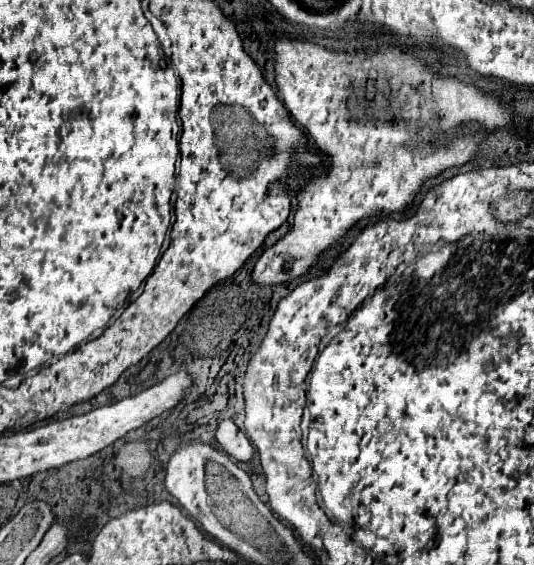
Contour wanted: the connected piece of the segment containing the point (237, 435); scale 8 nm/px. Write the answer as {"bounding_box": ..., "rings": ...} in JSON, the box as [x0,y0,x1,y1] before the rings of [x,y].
{"bounding_box":[216,419,252,461],"rings":[[[222,419],[218,423],[216,439],[218,439],[220,447],[228,455],[232,455],[234,459],[238,459],[238,461],[250,461],[250,457],[252,457],[252,445],[246,439],[246,433],[240,431],[232,419]]]}

